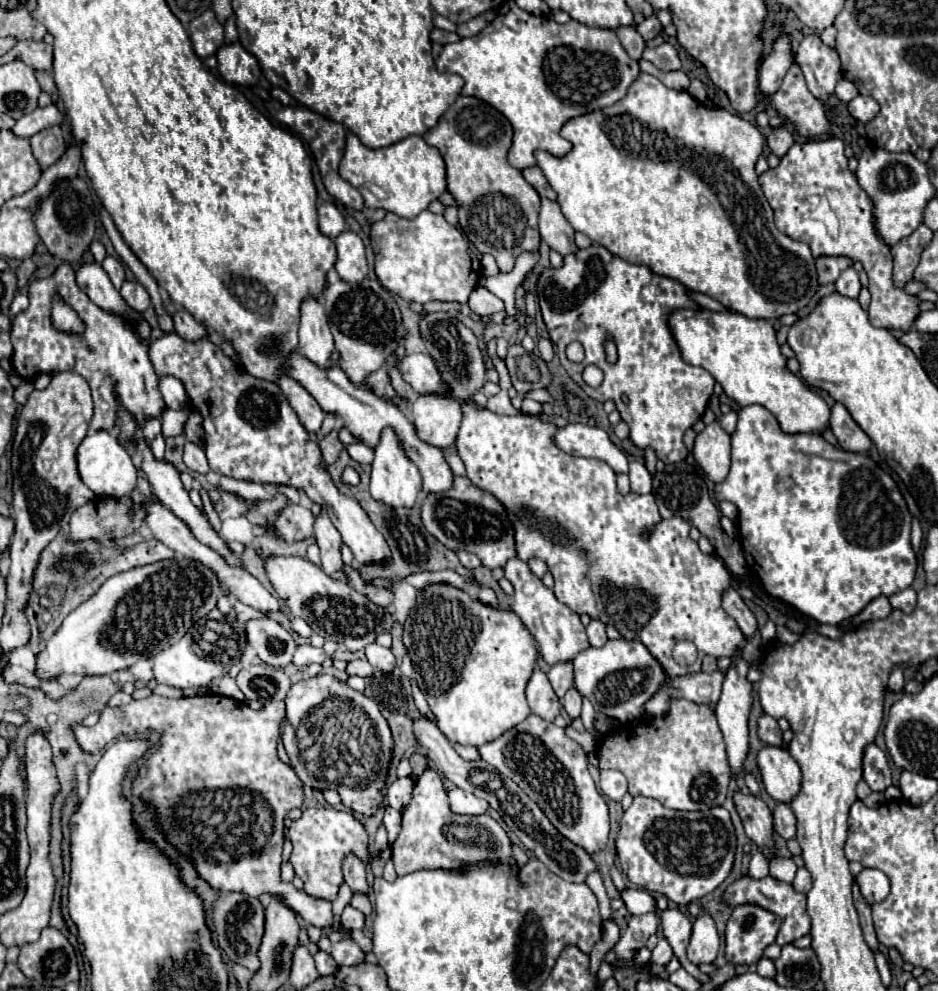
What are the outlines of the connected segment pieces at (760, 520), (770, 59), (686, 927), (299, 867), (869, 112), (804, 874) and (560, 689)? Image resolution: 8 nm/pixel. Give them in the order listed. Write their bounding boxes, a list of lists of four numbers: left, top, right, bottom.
[[715,404,917,626],[759,32,795,94],[659,908,693,962],[287,808,369,902],[849,96,879,124],[793,868,811,894],[549,660,573,698]]

